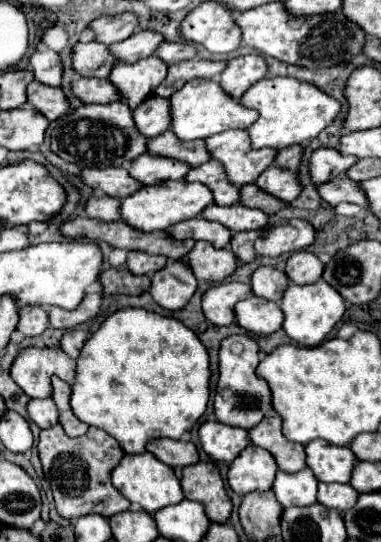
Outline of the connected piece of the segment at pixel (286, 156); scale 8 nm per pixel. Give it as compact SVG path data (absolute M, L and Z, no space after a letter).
M295 144L291 148L283 148L277 154L277 166L279 168L289 168L289 170L297 170L301 164L301 156L303 156L303 146Z

